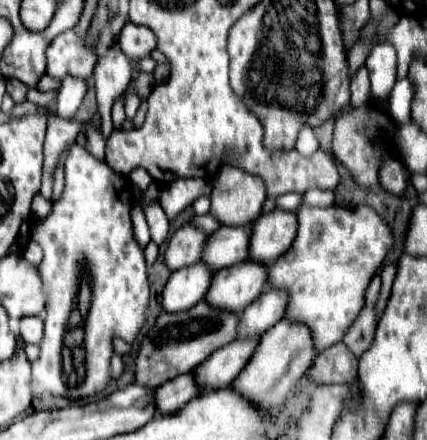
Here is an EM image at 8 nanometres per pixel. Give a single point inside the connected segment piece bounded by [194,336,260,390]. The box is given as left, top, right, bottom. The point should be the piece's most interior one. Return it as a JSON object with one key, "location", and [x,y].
{"location":[221,369]}

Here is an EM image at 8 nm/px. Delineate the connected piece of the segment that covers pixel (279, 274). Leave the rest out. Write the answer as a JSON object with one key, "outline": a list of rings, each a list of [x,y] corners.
{"outline":[[[302,206],[298,212],[298,236],[292,242],[290,250],[282,254],[276,264],[270,268],[268,284],[272,288],[284,288],[290,294],[290,302],[286,308],[286,316],[298,322],[304,322],[312,330],[312,338],[318,350],[330,348],[336,342],[342,342],[346,330],[356,320],[358,312],[364,306],[364,294],[370,280],[380,272],[386,254],[394,246],[392,230],[388,224],[378,216],[372,206],[330,206],[330,208],[316,208],[316,206]]]}

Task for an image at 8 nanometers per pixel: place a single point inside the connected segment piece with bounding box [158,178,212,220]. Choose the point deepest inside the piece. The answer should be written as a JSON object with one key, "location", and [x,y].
{"location":[175,197]}

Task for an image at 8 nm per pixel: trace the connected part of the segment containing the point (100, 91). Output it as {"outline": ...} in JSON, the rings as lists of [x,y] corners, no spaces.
{"outline":[[[118,42],[108,48],[108,52],[98,58],[94,68],[96,96],[98,96],[98,112],[101,116],[101,130],[107,140],[114,130],[111,119],[112,104],[126,92],[130,84],[132,64],[118,48]]]}

